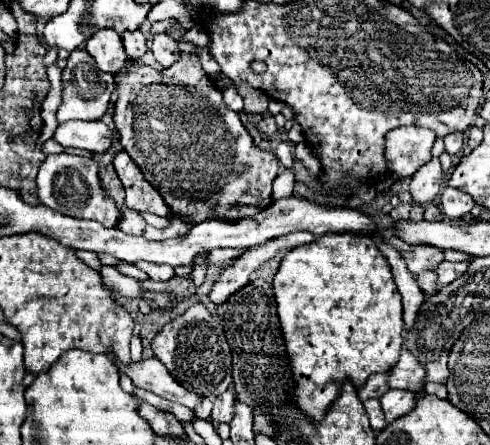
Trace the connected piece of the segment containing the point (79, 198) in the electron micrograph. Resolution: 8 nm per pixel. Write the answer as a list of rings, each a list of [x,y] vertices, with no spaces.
[[[51,154],[47,156],[37,174],[37,194],[39,200],[53,208],[55,212],[73,216],[73,218],[87,218],[97,220],[103,226],[117,226],[117,208],[111,198],[105,196],[105,192],[99,186],[97,176],[97,162],[93,158],[81,158],[71,154]]]

